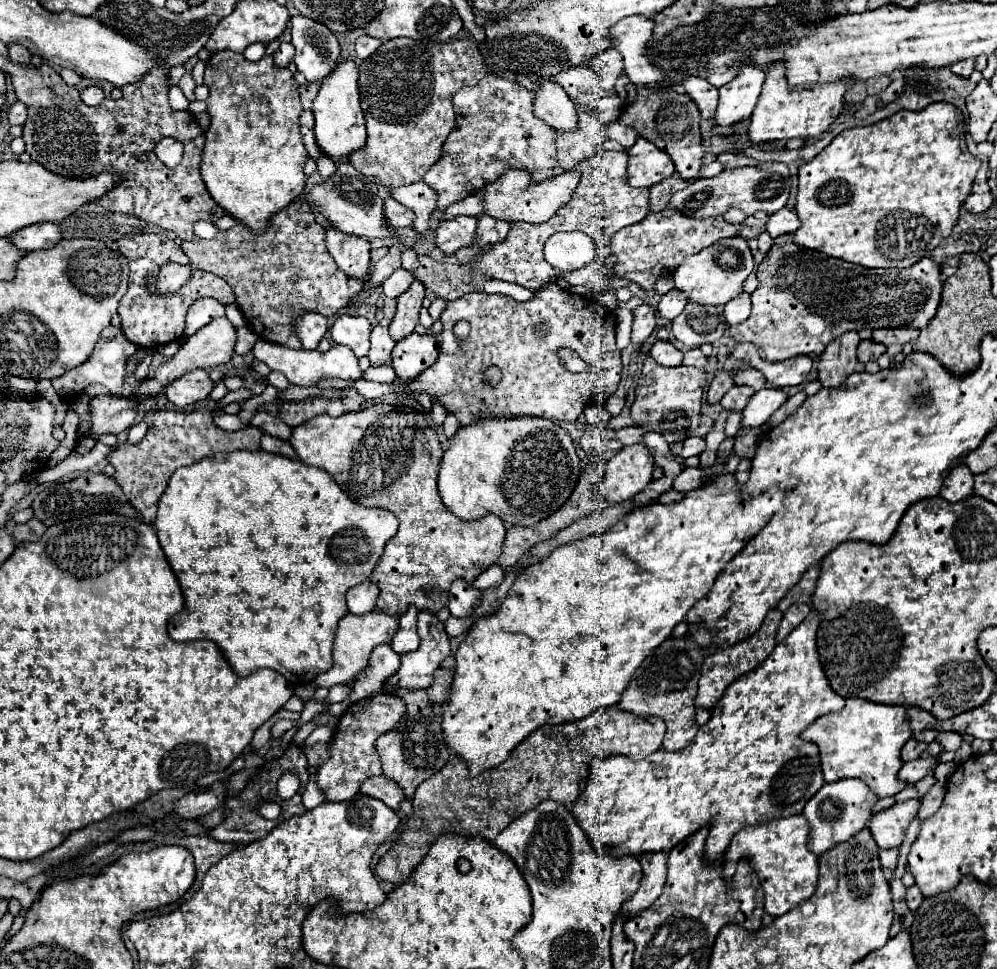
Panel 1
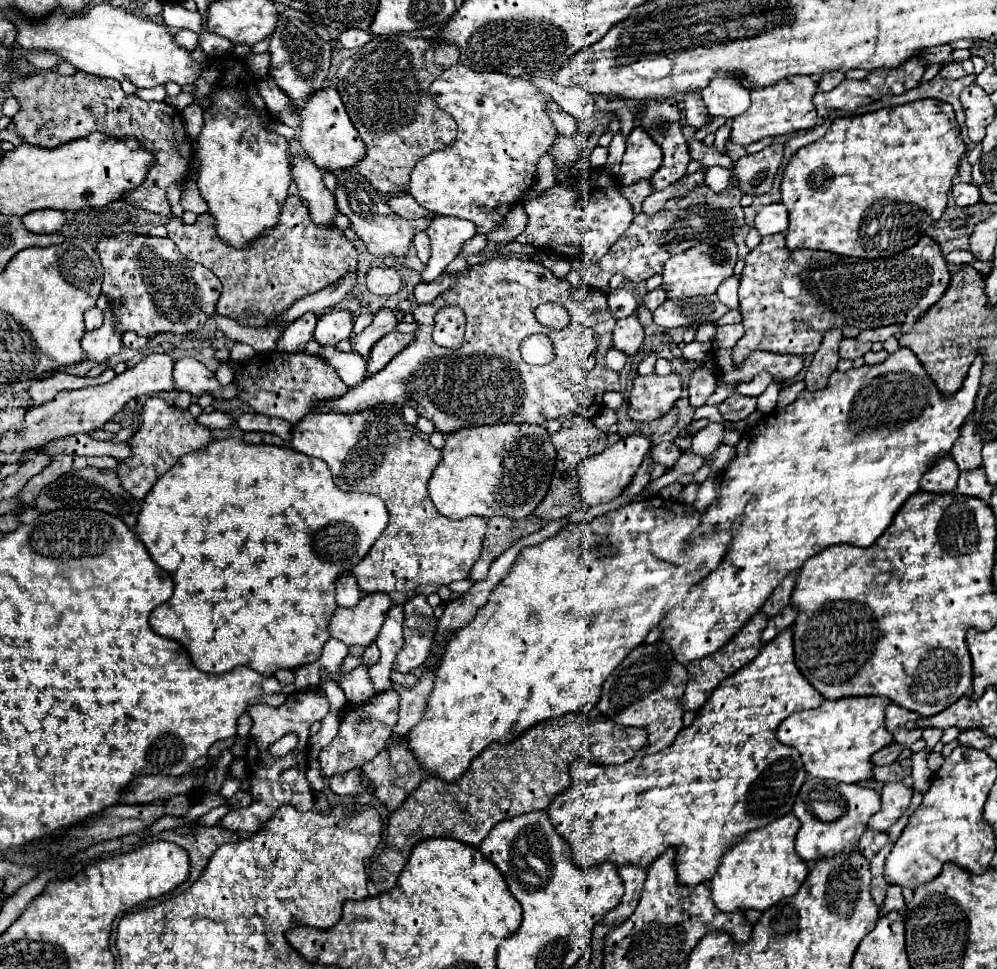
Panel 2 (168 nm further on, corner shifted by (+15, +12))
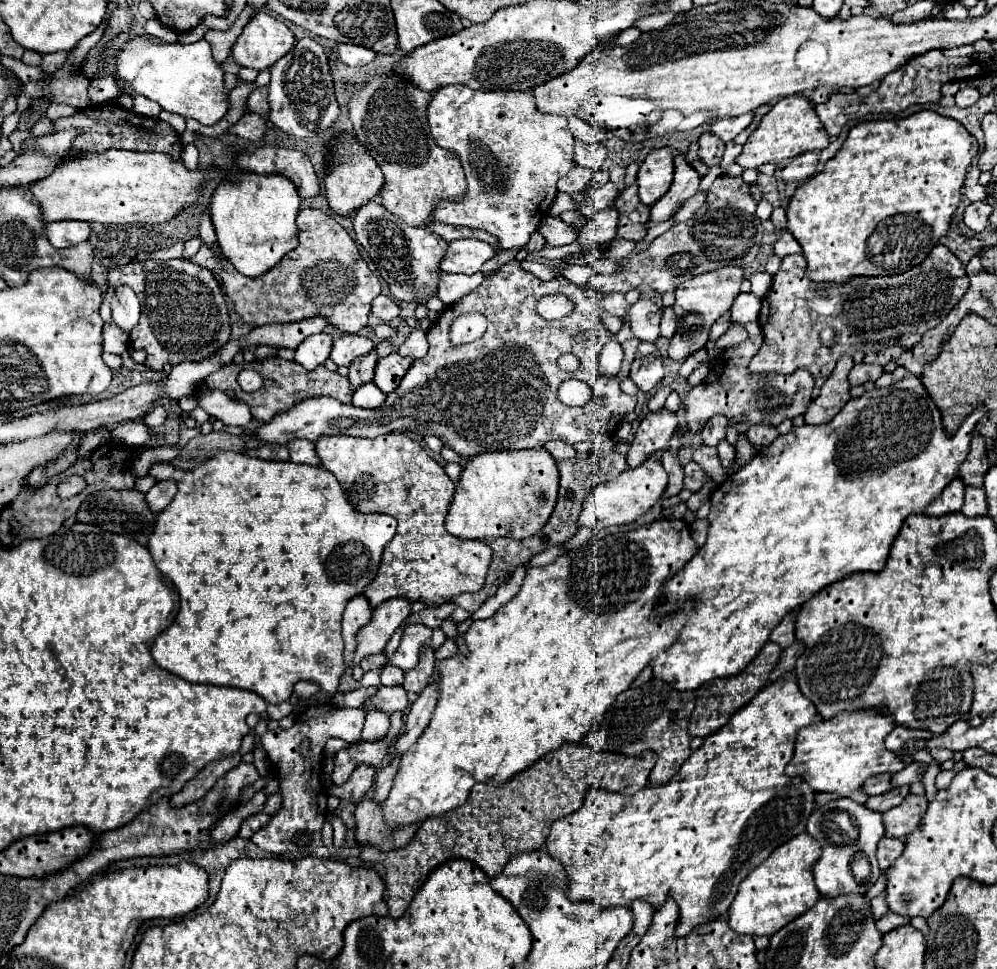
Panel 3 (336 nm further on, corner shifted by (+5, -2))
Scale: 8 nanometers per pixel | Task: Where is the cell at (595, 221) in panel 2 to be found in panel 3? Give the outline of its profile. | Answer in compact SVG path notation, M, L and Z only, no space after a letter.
M546 215L540 225L538 225L538 233L546 239L548 247L562 247L562 245L570 245L578 239L578 231L564 223L560 217L552 217Z

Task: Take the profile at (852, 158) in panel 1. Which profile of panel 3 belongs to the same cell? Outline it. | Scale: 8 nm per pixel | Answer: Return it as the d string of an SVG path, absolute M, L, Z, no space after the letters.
M920 111L914 113L906 119L890 119L890 121L870 121L870 123L860 123L856 127L852 127L848 131L848 137L844 141L844 145L840 147L840 151L824 165L824 169L810 177L808 181L804 181L792 195L790 205L786 207L786 217L788 217L788 231L796 237L796 241L802 247L804 259L806 259L806 273L812 281L820 281L820 283L828 283L828 281L836 281L842 283L848 277L856 277L856 275L896 275L896 273L904 273L910 267L922 263L928 253L938 245L940 237L944 237L950 229L950 219L952 213L956 211L962 195L960 195L960 187L964 185L964 177L968 173L968 167L972 165L972 159L978 153L978 143L976 139L966 131L966 127L962 127L962 123L958 123L956 119L950 117L942 117L934 111Z

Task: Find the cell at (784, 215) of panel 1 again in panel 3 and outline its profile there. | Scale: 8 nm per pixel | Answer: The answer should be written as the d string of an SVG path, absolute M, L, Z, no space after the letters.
M782 231L780 235L778 235L778 241L774 243L774 253L778 255L778 257L784 257L784 255L792 255L792 253L800 253L800 245L798 245L798 241L794 239L794 235L790 233L790 231Z

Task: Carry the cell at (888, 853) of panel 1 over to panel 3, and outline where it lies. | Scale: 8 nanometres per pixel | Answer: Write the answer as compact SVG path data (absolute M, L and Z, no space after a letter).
M882 837L880 843L878 843L878 851L876 851L876 859L878 859L880 869L888 869L902 855L902 851L904 851L902 841Z

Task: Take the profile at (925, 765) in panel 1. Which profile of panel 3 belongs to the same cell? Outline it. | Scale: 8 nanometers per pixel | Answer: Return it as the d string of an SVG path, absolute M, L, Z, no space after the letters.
M904 785L904 787L900 787L900 789L892 789L892 791L884 793L884 795L868 797L868 801L866 801L864 805L866 805L868 809L874 809L874 811L884 813L884 811L888 811L888 809L892 809L892 807L900 805L908 793L910 793L910 787L908 787L908 785Z

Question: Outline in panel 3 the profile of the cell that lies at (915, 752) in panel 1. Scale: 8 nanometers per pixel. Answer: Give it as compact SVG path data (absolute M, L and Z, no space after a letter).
M886 773L886 775L874 775L874 777L870 777L870 779L862 785L862 791L864 791L866 795L880 795L880 793L886 793L886 791L892 789L890 777L892 777L890 773Z

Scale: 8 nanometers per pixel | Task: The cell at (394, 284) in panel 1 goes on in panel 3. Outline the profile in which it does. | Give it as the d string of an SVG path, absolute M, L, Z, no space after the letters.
M378 295L372 303L372 313L380 319L380 321L392 321L398 317L400 313L400 305L388 297L388 295Z

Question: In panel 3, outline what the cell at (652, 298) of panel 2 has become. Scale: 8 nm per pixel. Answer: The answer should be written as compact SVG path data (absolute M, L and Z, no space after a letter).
M636 301L632 305L632 333L642 341L654 341L660 335L662 309L652 301Z

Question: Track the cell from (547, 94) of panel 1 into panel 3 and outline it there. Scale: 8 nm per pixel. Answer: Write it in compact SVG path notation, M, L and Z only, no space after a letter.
M576 141L576 151L574 151L574 161L582 167L590 167L592 171L598 171L602 167L602 161L606 159L606 147L600 143L582 143Z

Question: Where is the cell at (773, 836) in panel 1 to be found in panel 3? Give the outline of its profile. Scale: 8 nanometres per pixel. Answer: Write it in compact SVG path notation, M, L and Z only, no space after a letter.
M800 833L774 849L772 855L754 871L750 871L748 877L740 883L738 893L728 909L730 927L738 933L770 937L780 927L808 911L820 899L820 891L816 889L812 875L812 863L816 863L820 853L820 843L808 833Z

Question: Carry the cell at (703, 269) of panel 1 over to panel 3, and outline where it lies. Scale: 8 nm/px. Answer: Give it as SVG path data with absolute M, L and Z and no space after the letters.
M728 265L728 267L716 269L716 271L696 275L696 277L678 285L678 289L674 291L674 295L676 295L674 313L678 317L678 329L676 329L676 333L670 341L670 349L668 349L668 355L674 361L682 361L706 345L708 331L710 331L712 323L720 315L724 315L730 309L730 305L734 303L734 299L740 295L742 279L744 279L744 269Z

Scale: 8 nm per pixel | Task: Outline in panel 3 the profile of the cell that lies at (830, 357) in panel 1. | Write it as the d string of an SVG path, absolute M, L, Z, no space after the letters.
M844 355L838 359L832 375L820 387L820 395L810 403L808 411L804 413L806 423L820 425L820 423L830 421L842 409L842 405L850 399L848 373L852 365L854 361L850 355Z

